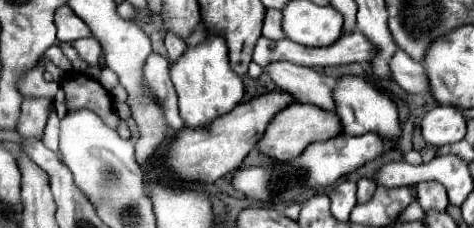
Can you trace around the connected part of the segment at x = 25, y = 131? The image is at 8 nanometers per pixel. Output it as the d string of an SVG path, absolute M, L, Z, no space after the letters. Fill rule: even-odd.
M25 96L25 102L21 104L19 122L17 122L17 132L29 140L41 140L51 110L53 110L51 98Z

